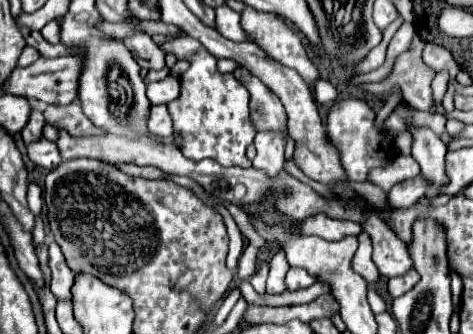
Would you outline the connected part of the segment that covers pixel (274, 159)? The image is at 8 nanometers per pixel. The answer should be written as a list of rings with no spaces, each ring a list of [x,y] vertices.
[[[258,132],[254,138],[256,158],[254,168],[264,168],[270,176],[278,174],[284,164],[284,132]]]

